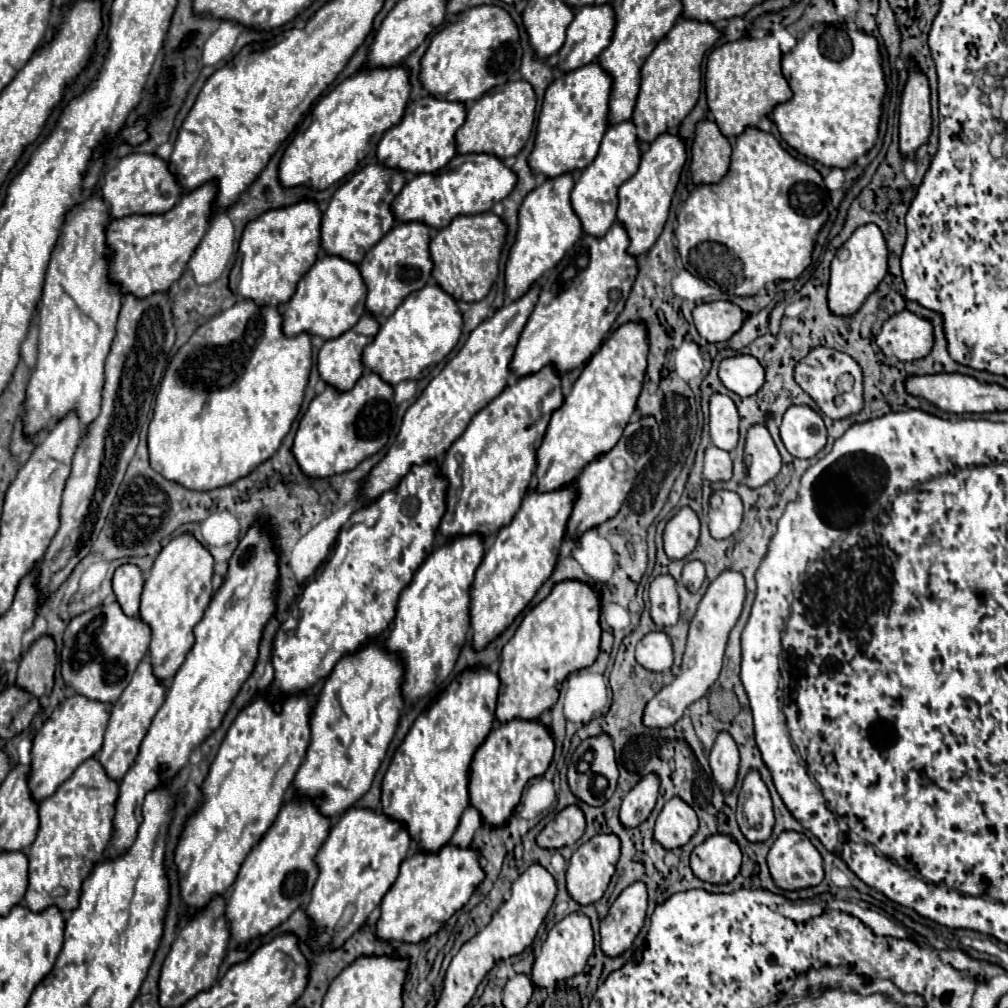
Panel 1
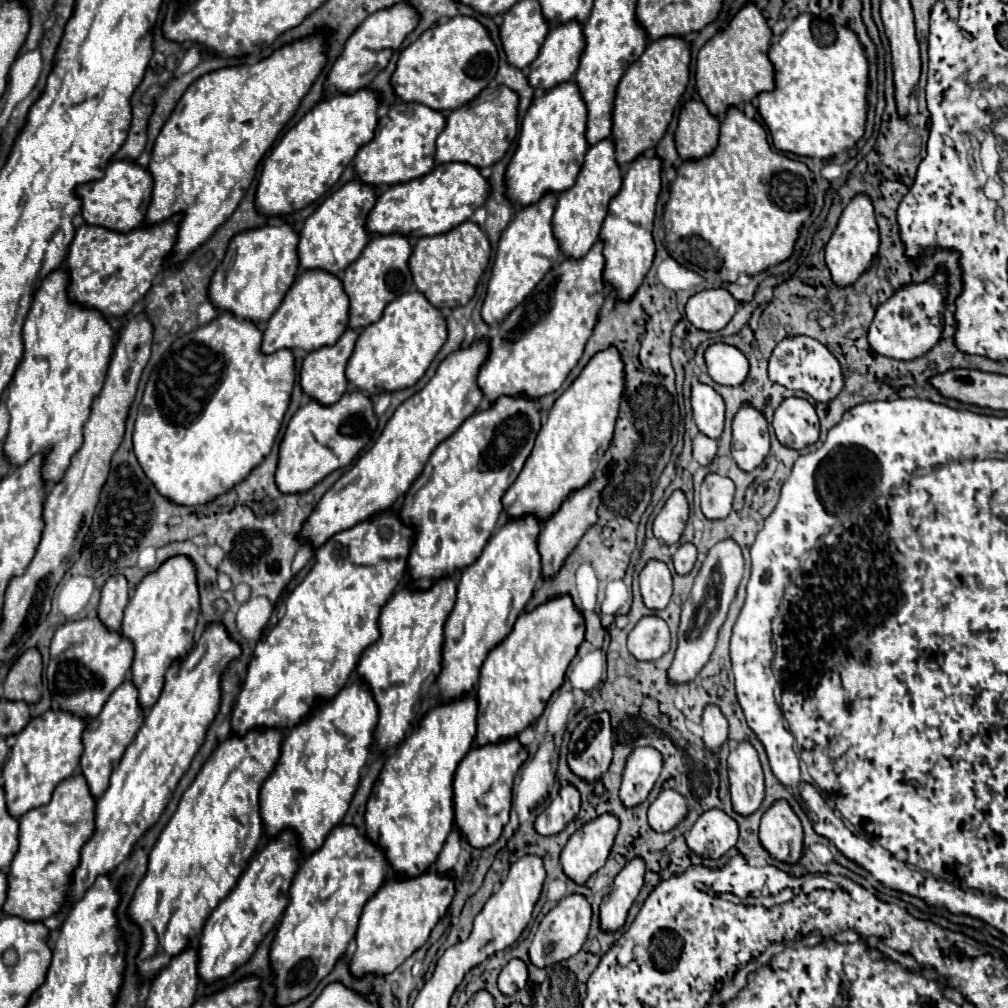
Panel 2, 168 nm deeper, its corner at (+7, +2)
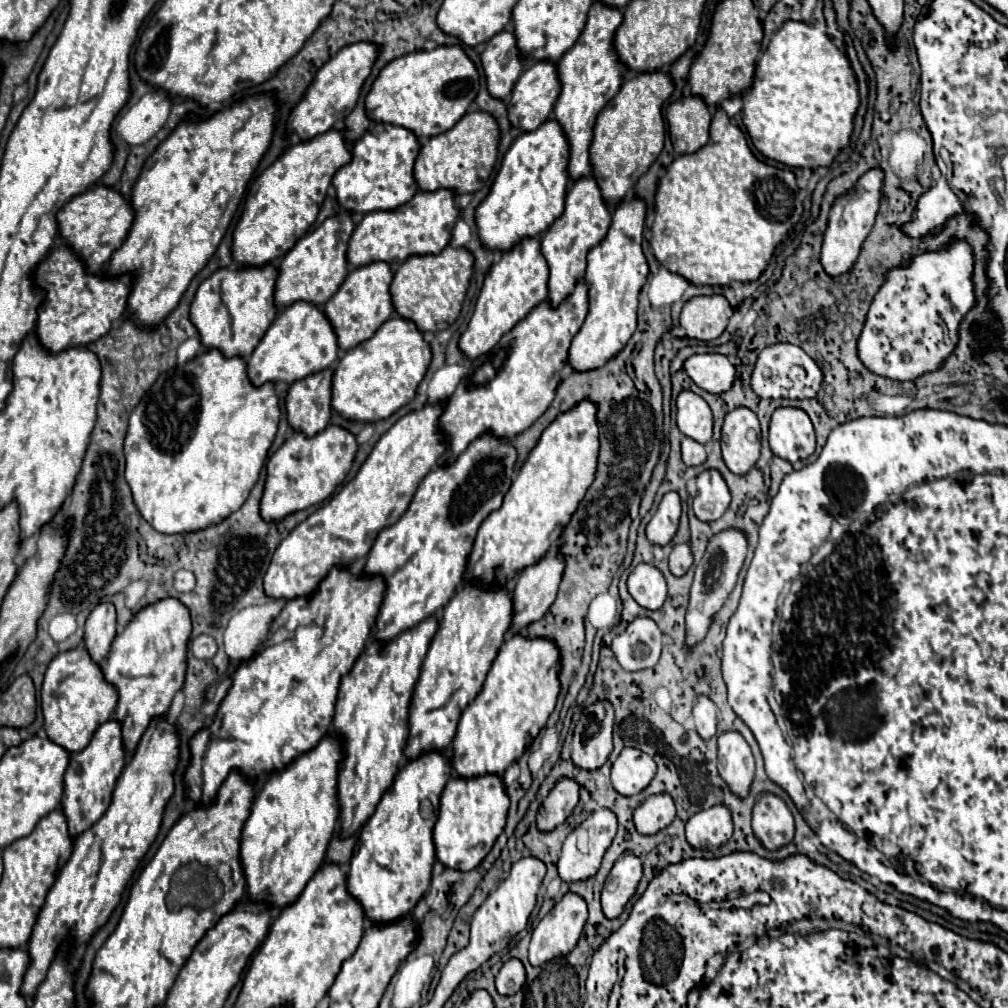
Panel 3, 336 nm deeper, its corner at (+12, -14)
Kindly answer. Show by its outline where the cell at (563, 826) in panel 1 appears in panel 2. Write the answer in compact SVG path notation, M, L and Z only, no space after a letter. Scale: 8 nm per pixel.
M565 786L559 790L559 796L537 816L535 830L541 836L553 836L565 830L567 824L571 824L579 812L579 792L573 786Z

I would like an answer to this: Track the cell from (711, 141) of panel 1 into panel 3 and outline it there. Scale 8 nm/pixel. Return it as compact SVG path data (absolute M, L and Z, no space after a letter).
M686 96L666 110L668 132L676 154L692 154L708 142L710 110L700 96Z

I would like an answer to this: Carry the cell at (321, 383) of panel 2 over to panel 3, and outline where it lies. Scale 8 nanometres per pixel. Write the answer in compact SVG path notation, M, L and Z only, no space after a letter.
M326 368L288 388L284 406L288 424L306 436L314 436L328 426L332 396L332 370Z

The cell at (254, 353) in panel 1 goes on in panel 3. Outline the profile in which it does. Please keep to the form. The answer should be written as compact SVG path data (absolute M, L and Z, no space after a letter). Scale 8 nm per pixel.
M208 350L208 352L200 354L198 358L186 362L184 366L176 366L176 368L164 372L156 380L156 384L148 390L148 394L140 400L140 404L132 410L128 434L126 434L126 440L124 440L126 482L132 490L132 498L134 498L134 504L138 508L140 516L152 528L156 528L156 532L162 532L162 534L198 532L200 528L208 528L208 526L218 524L220 520L228 518L232 512L236 512L240 508L240 504L244 504L244 500L248 498L248 492L256 484L256 478L260 476L260 470L262 470L264 460L268 456L268 450L272 446L274 434L278 430L278 420L280 420L280 406L278 406L278 396L274 392L274 384L264 384L260 388L252 386L248 376L246 376L246 364L244 364L242 358L224 358L218 350Z

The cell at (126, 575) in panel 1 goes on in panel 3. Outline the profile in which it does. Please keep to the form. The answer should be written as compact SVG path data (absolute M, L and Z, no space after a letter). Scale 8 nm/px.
M102 602L90 612L84 626L86 650L98 666L106 660L114 638L116 638L116 610L110 602Z

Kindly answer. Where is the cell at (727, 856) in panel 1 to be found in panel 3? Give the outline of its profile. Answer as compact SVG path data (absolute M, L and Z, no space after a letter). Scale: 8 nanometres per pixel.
M716 804L704 812L696 812L686 822L686 840L694 848L714 850L732 836L732 814L726 804Z

